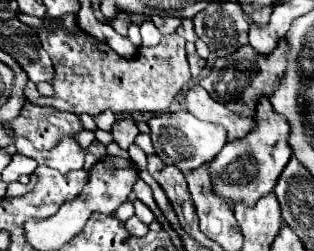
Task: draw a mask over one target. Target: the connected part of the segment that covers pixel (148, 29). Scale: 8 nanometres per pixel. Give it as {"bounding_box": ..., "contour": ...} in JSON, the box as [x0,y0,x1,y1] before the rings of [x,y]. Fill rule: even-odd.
{"bounding_box":[141,22,161,46],"contour":[[[143,22],[143,44],[141,46],[155,46],[159,40],[161,40],[161,34],[159,34],[159,30],[155,28],[155,24],[153,22]]]}

